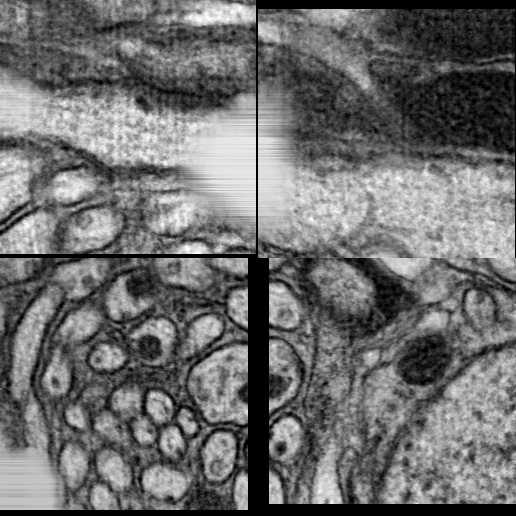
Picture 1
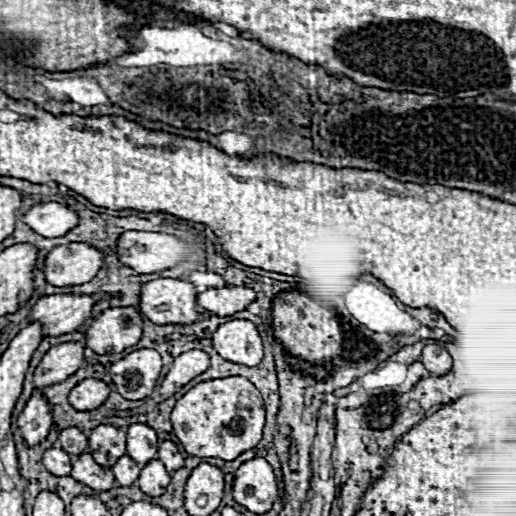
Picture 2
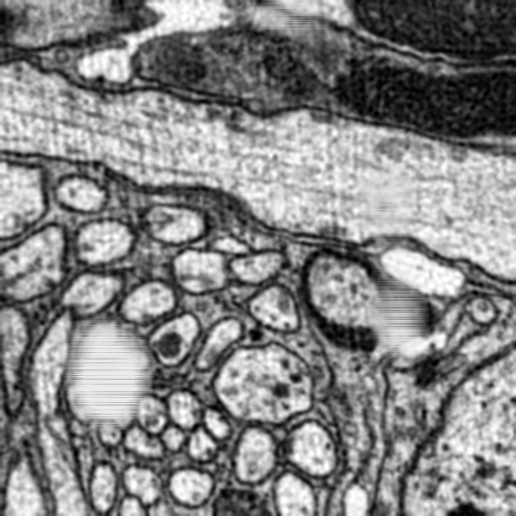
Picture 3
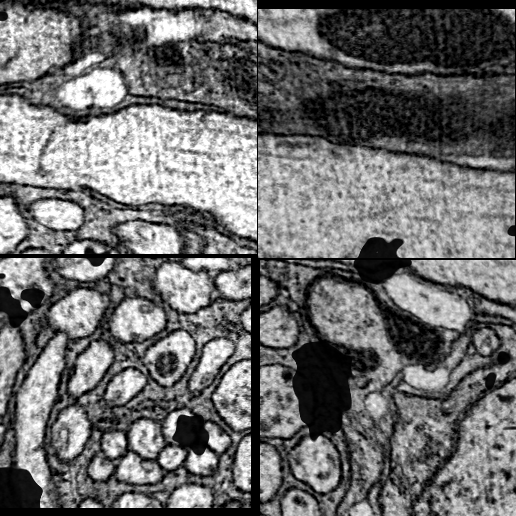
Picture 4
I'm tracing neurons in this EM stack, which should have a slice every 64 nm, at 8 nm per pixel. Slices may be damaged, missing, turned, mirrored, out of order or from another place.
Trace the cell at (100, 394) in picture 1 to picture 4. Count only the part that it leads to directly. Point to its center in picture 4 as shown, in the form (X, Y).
(114, 444)

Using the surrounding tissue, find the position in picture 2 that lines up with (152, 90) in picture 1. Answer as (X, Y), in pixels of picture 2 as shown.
(139, 128)

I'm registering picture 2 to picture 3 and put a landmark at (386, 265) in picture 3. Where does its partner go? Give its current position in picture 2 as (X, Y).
(350, 307)

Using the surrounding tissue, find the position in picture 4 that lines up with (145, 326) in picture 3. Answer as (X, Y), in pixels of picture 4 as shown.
(143, 344)

